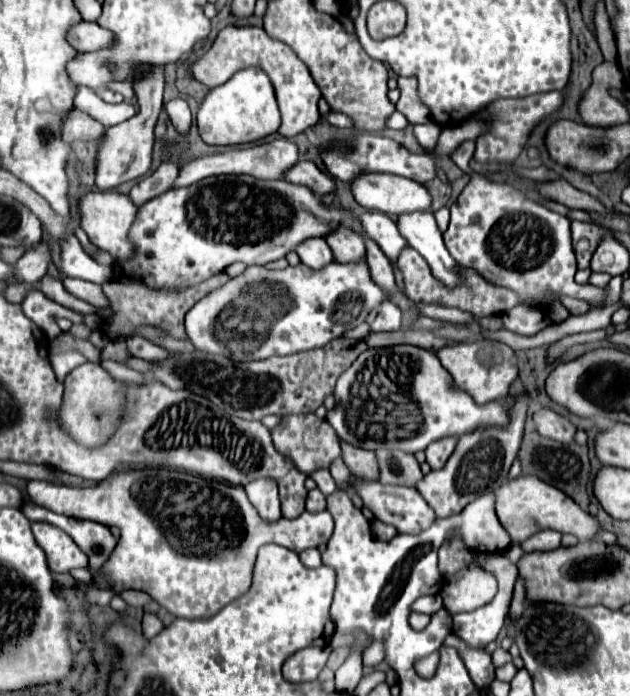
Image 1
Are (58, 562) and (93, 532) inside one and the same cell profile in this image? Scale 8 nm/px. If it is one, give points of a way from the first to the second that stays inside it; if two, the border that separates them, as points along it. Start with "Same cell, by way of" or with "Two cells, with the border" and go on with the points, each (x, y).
Two cells, with the border (31, 522), (50, 523), (50, 525), (54, 525), (54, 527), (58, 527), (58, 529), (65, 531), (86, 552), (86, 555), (89, 559), (88, 568)

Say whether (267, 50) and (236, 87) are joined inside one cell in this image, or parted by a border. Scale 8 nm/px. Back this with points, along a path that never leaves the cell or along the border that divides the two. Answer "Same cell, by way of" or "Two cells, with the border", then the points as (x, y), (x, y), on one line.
Two cells, with the border (208, 89), (223, 85), (237, 72), (242, 72), (242, 69), (262, 69), (268, 75), (273, 85), (279, 112), (281, 113), (281, 120)

